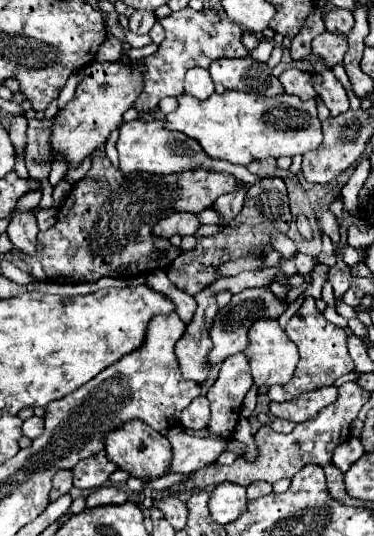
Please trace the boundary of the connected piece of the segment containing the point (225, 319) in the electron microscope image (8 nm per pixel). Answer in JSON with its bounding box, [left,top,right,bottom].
[207,288,287,366]

